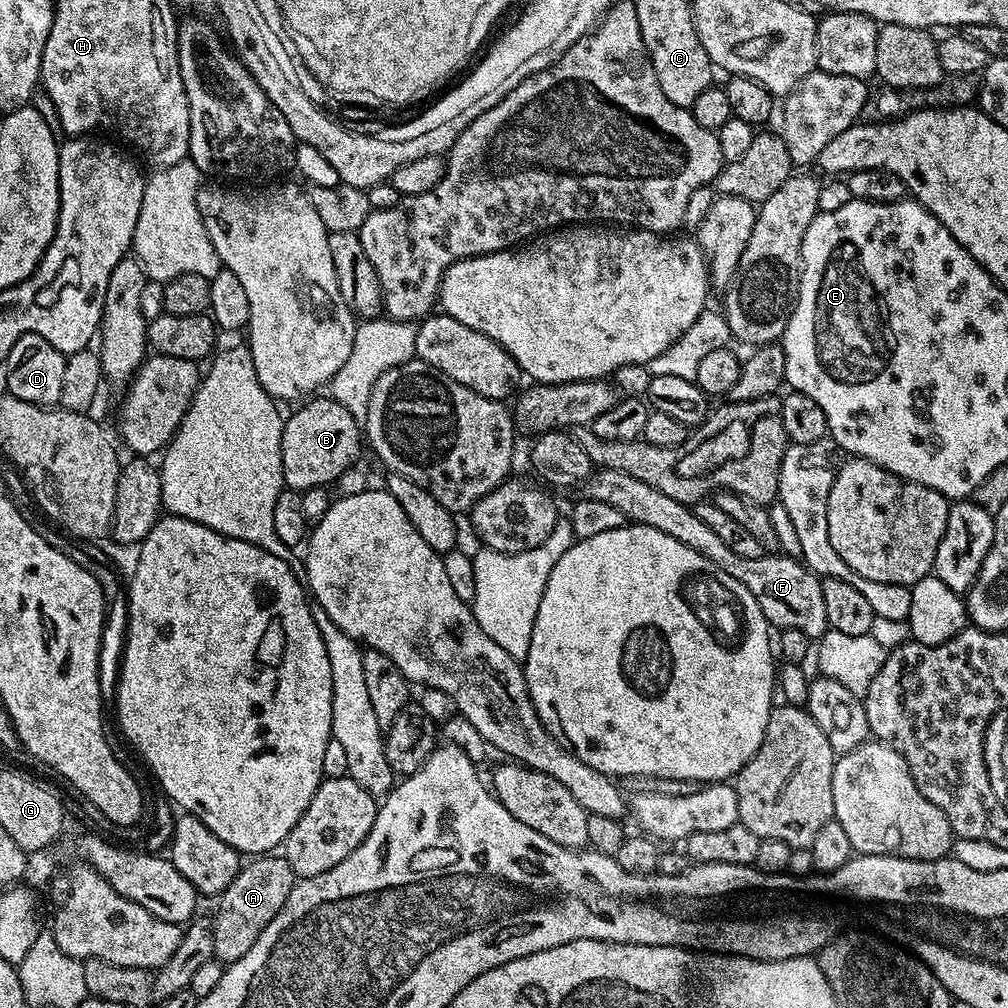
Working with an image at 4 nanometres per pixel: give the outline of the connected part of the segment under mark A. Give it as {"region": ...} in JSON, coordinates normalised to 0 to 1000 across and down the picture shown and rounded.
{"region":[[[258,847],[241,858],[238,866],[228,875],[223,885],[216,890],[218,898],[214,901],[214,909],[209,910],[212,931],[211,949],[225,958],[236,954],[240,946],[248,943],[248,938],[256,935],[256,927],[272,915],[272,907],[284,899],[284,891],[288,891],[288,883],[292,883],[296,870],[288,859],[288,855],[278,847]]]}

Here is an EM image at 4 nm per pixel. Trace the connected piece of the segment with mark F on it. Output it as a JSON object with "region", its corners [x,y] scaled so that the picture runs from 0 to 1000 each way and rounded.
{"region":[[[591,464],[579,477],[577,487],[584,496],[601,498],[601,502],[609,502],[609,506],[619,511],[620,517],[657,526],[657,530],[673,534],[677,542],[685,542],[685,546],[708,558],[712,565],[720,565],[724,573],[736,577],[736,581],[740,581],[740,585],[748,589],[748,597],[752,597],[756,609],[767,624],[796,625],[796,629],[800,629],[806,637],[813,636],[813,632],[822,626],[819,601],[815,597],[814,572],[799,563],[791,553],[760,550],[756,554],[735,554],[733,550],[728,550],[728,546],[724,546],[724,542],[716,539],[716,534],[712,534],[712,530],[708,530],[704,522],[696,519],[696,514],[692,514],[689,503],[657,490],[657,486],[649,486],[649,482],[644,482],[634,474],[617,470],[617,466]]]}

